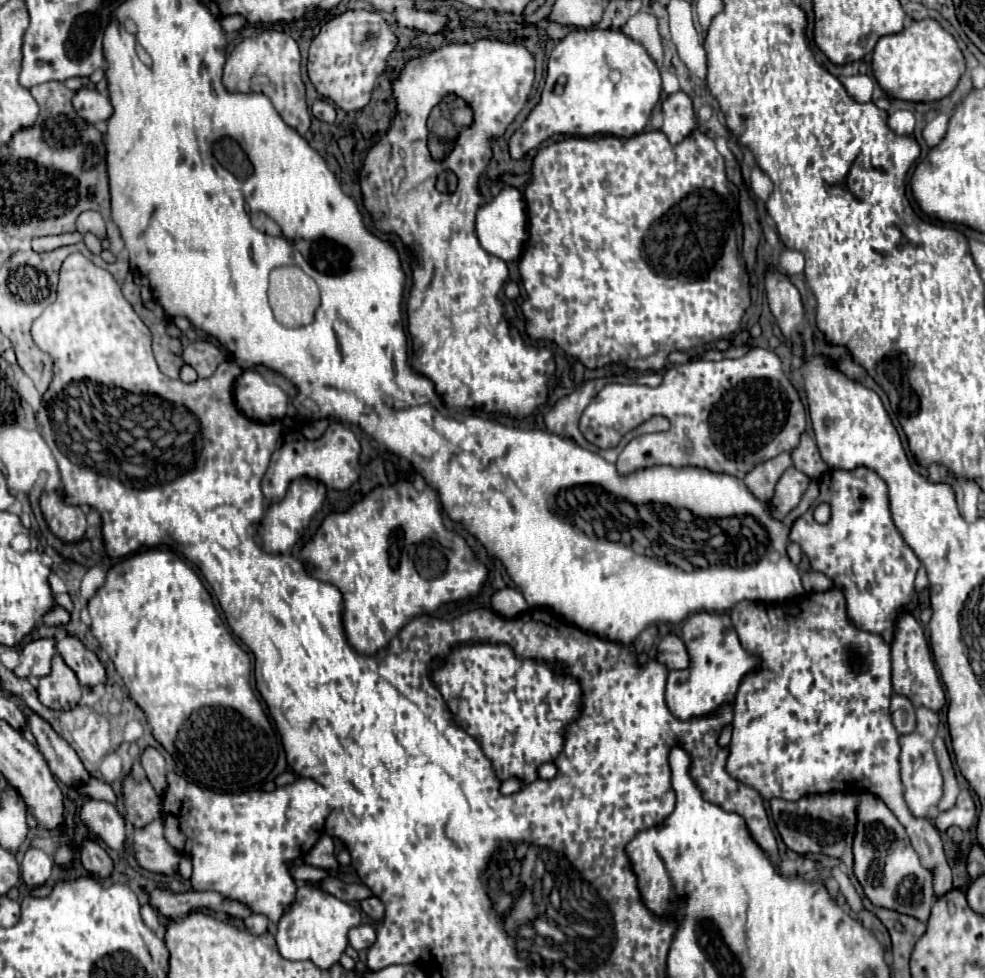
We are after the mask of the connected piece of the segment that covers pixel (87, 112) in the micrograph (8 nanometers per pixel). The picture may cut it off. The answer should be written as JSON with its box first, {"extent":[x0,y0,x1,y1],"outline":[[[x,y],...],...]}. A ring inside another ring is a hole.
{"extent":[72,88,114,124],"outline":[[[80,88],[72,102],[74,102],[76,112],[90,124],[106,122],[114,112],[112,104],[106,96],[102,96],[96,90],[88,90],[88,88]]]}

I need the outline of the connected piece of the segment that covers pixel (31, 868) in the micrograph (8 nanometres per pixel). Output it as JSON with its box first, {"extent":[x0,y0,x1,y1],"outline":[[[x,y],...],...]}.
{"extent":[22,848,52,888],"outline":[[[28,848],[22,860],[22,880],[30,888],[36,888],[50,878],[50,872],[52,872],[52,858],[38,848]]]}

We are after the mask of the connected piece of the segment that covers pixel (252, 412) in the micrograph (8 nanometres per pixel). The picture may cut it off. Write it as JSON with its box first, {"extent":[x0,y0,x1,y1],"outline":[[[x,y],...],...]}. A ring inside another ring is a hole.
{"extent":[234,370,288,422],"outline":[[[246,370],[236,380],[234,398],[238,408],[256,422],[282,420],[288,412],[288,396],[274,384],[268,384],[258,372]]]}

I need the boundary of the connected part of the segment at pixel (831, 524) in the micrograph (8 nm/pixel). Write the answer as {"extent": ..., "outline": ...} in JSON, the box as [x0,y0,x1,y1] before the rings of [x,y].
{"extent":[790,466,920,642],"outline":[[[864,466],[854,470],[829,469],[819,479],[819,488],[816,504],[826,502],[832,508],[830,520],[818,524],[812,516],[812,506],[794,522],[790,540],[800,544],[812,570],[824,572],[844,592],[850,620],[858,628],[882,634],[886,642],[892,642],[898,614],[912,612],[918,606],[914,578],[920,560],[892,522],[888,488],[874,470]]]}

